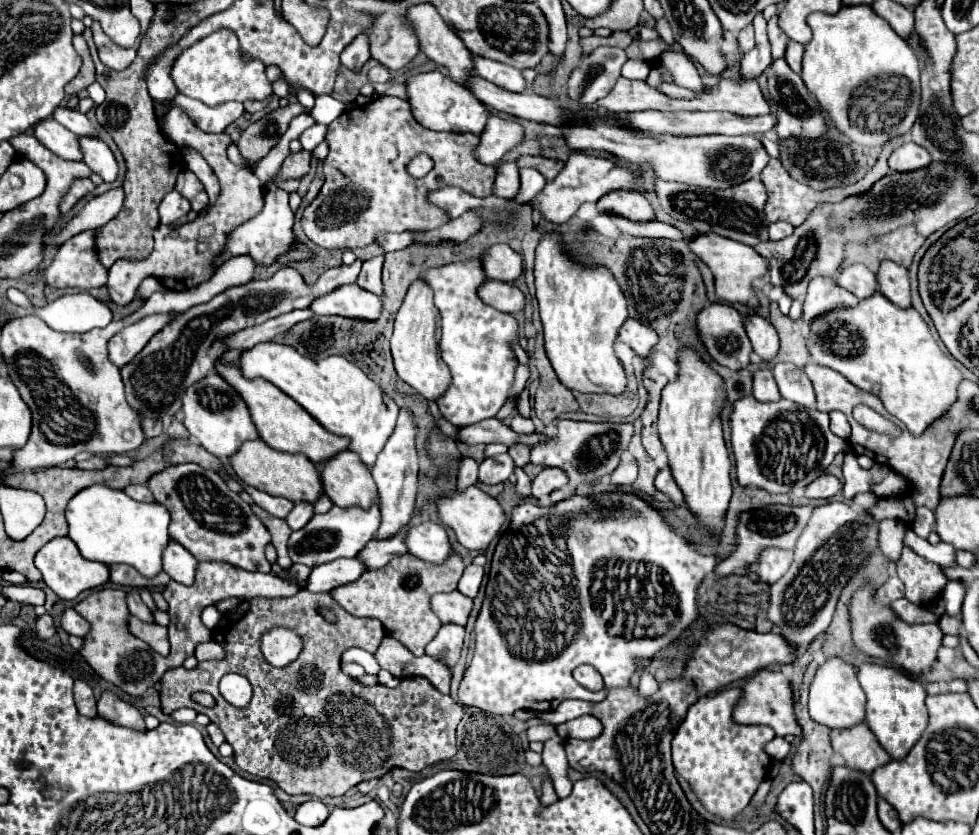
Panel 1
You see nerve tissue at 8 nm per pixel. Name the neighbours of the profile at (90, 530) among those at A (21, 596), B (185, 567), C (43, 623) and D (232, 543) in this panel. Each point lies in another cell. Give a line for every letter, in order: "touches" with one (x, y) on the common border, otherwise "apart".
A: apart
B: touches (162, 554)
C: apart
D: touches (170, 516)

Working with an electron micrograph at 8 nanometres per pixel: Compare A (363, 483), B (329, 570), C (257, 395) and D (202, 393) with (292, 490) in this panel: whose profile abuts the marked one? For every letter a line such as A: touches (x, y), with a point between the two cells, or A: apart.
A: touches (321, 479)
B: apart
C: touches (288, 453)
D: touches (241, 446)

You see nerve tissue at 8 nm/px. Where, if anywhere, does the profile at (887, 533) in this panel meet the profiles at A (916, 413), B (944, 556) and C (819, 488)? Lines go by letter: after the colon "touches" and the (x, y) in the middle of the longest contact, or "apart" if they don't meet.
A: apart
B: touches (904, 535)
C: apart

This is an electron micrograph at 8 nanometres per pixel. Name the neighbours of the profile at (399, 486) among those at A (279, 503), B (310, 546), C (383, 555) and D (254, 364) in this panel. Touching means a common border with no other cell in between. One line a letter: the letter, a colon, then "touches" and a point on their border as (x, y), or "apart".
A: apart
B: touches (380, 521)
C: touches (385, 538)
D: touches (388, 439)

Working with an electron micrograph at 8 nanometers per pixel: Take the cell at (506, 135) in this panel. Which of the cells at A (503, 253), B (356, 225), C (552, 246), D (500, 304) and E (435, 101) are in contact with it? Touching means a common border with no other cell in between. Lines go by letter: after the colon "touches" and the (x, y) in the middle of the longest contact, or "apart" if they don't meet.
A: apart
B: touches (478, 159)
C: apart
D: apart
E: touches (485, 124)

